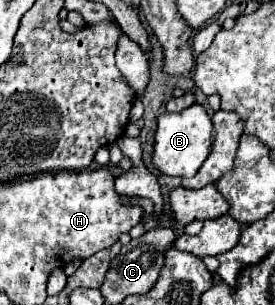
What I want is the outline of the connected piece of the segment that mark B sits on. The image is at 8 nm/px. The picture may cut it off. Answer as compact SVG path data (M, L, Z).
M193 103L189 109L181 113L163 113L157 119L157 133L155 133L155 153L153 163L155 167L173 177L191 177L207 159L213 145L213 123L207 111Z

